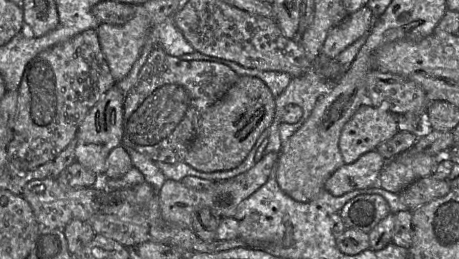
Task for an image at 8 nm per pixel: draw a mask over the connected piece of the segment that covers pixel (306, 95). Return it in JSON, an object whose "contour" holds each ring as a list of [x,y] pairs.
{"contour":[[[309,71],[301,77],[292,78],[285,90],[276,97],[275,113],[269,127],[269,138],[265,154],[270,152],[280,154],[282,151],[279,125],[283,123],[282,117],[285,107],[290,104],[300,106],[303,111],[300,120],[305,121],[318,101],[328,95],[333,86],[333,81],[322,79],[314,71]]]}

